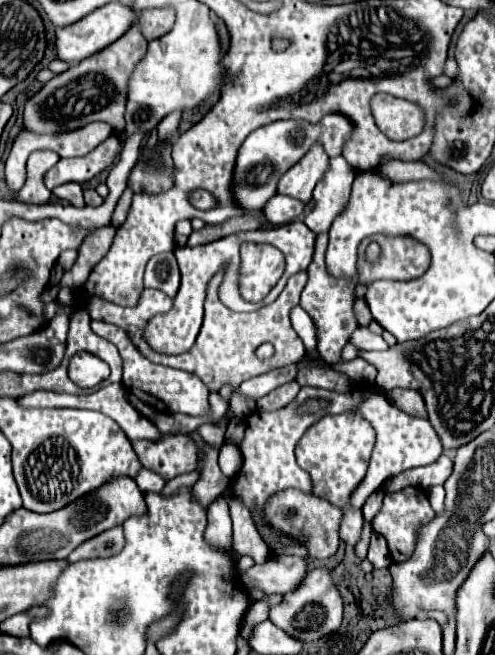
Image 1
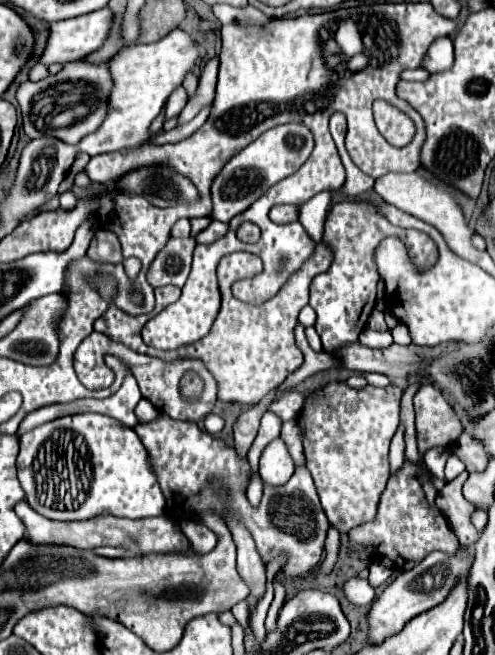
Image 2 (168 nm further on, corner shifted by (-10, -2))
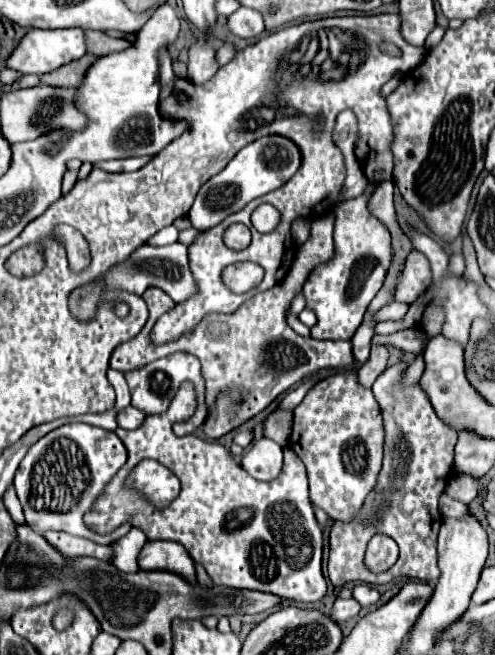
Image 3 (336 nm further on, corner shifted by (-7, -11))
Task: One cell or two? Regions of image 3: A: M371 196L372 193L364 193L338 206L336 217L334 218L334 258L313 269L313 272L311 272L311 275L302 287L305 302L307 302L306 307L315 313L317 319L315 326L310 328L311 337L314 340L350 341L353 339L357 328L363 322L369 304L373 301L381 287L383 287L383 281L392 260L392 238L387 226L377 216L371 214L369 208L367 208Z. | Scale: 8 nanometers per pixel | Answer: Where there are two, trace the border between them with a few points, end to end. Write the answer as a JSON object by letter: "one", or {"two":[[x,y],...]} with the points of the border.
{"A":"one"}

